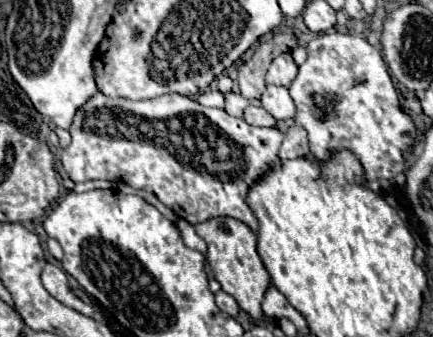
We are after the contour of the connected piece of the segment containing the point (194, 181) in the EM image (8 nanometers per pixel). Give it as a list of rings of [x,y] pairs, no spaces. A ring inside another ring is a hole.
[[[95,93],[75,113],[69,133],[73,141],[63,149],[61,163],[75,183],[87,179],[125,181],[135,189],[155,193],[163,205],[173,209],[175,215],[187,219],[191,225],[205,223],[213,217],[233,217],[257,231],[257,219],[245,203],[245,195],[255,179],[275,163],[285,131],[277,127],[265,129],[247,125],[243,119],[231,117],[223,109],[207,109],[185,95],[159,95],[147,101],[125,101],[123,111],[117,111],[117,99]],[[215,155],[225,155],[225,161],[217,161]]]

